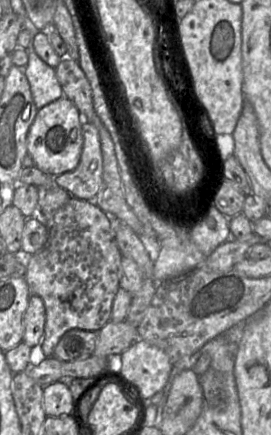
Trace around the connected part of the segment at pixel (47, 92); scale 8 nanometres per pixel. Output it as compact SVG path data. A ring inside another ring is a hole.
M30 44L26 48L29 59L24 73L29 82L34 103L38 109L63 97L63 89L57 78L55 68L46 64Z

